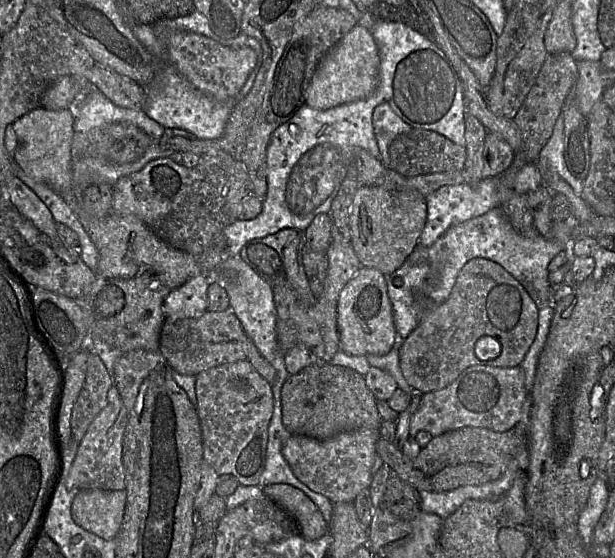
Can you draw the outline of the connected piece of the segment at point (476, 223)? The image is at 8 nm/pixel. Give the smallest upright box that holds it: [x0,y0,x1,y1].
[386,207,576,339]

